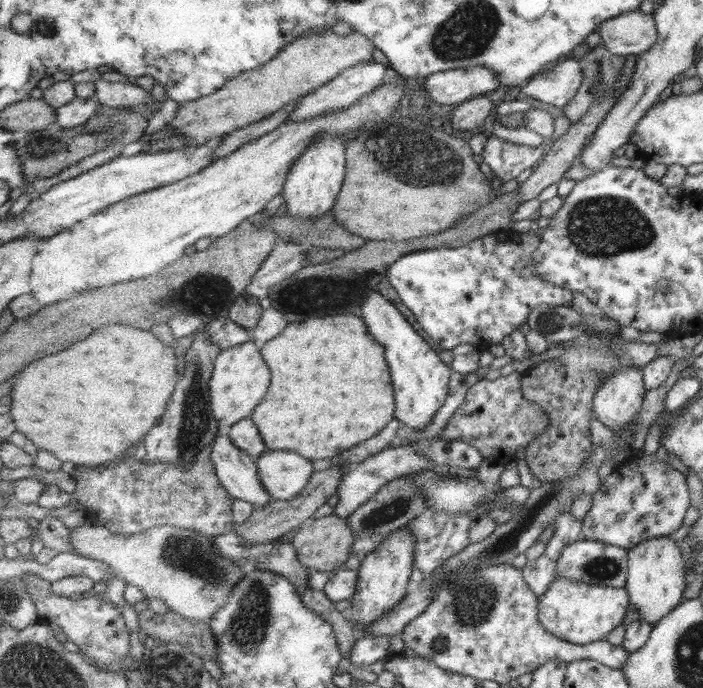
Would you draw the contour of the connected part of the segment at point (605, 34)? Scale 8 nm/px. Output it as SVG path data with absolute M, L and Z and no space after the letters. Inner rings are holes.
M638 10L603 21L597 32L601 39L599 44L613 54L624 57L649 50L657 40L652 15Z

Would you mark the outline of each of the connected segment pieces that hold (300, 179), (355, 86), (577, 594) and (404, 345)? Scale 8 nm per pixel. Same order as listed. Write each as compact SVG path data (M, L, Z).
M323 133L310 144L309 150L291 165L281 194L290 215L314 219L323 214L332 214L339 193L342 192L342 186L346 182L346 145L347 142L343 137Z
M377 55L373 58L373 61L367 64L345 70L343 74L339 74L338 78L327 82L326 85L320 86L315 92L302 97L296 109L288 116L286 122L308 120L308 118L315 117L318 114L326 114L327 112L332 112L332 110L341 110L342 108L349 108L354 104L358 104L362 98L371 94L375 88L383 85L387 69L391 69L391 66L387 64L384 58Z
M558 577L547 590L546 595L540 599L539 620L548 631L575 644L589 644L603 639L609 635L617 625L621 624L625 610L631 608L629 595L624 588L611 588L608 586L595 586L585 582L579 582L572 578Z
M371 292L362 304L363 318L375 334L375 340L387 348L392 382L394 383L396 410L395 419L403 425L418 431L431 425L435 415L442 410L444 402L450 393L450 380L454 370L439 358L439 354L427 344L419 332L409 324L409 320L381 294Z

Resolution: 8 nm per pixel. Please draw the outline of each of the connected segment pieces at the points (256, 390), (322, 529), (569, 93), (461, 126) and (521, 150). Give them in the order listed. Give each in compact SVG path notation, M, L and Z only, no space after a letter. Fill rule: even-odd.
M250 340L239 346L222 349L210 380L211 406L217 422L233 427L237 422L251 418L269 392L271 378L271 370L263 358L260 344Z
M338 514L319 517L318 519L309 519L303 523L297 534L293 537L292 543L297 549L299 562L319 572L329 573L342 568L349 556L354 550L356 536L354 530L348 522L348 517L341 518Z
M567 58L553 69L543 70L523 85L521 93L532 98L564 108L575 98L583 76L575 59Z
M485 95L466 99L453 110L448 118L450 125L456 130L475 130L485 124L485 120L493 112L493 102Z
M491 135L487 138L482 152L483 165L495 174L501 182L515 180L523 170L536 168L544 159L548 146L533 147L515 144Z

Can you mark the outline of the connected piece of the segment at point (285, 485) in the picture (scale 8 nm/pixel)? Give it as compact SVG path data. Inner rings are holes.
M268 450L263 456L257 458L257 461L263 485L267 487L273 500L289 500L301 494L315 474L313 461L295 452Z

